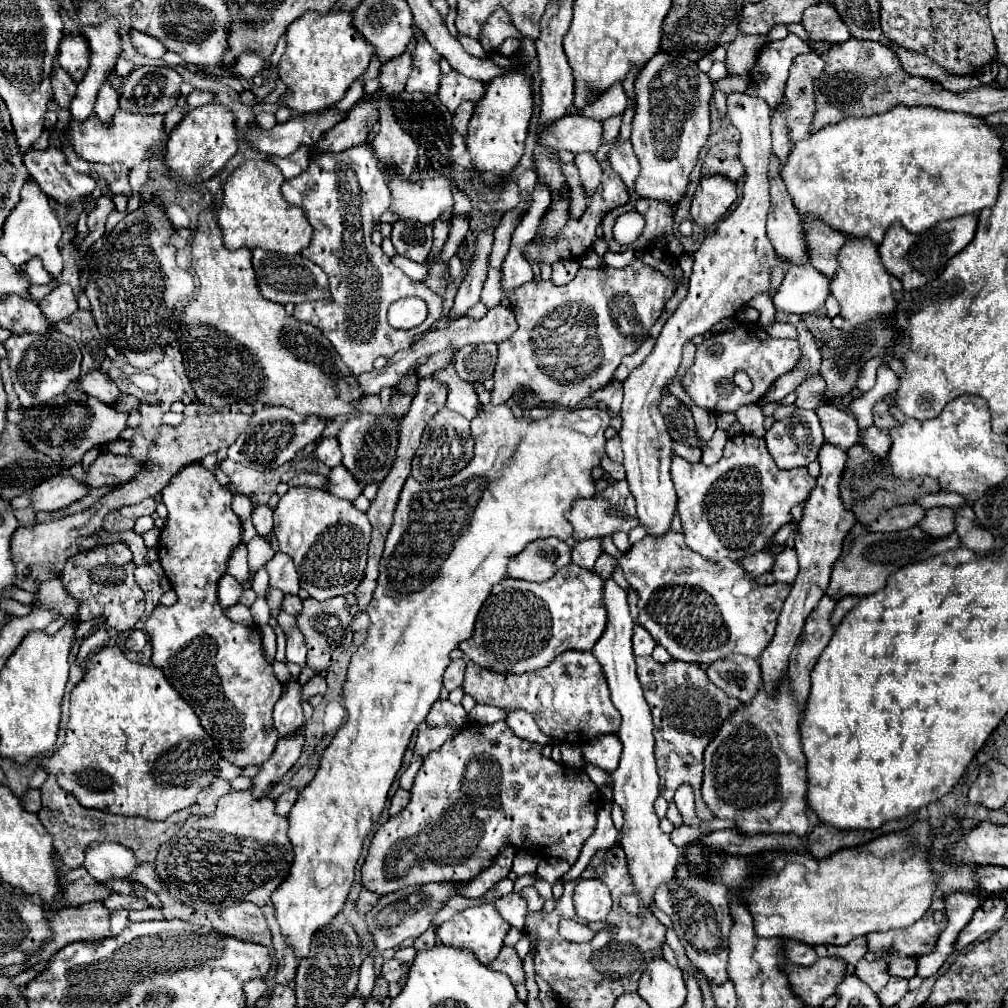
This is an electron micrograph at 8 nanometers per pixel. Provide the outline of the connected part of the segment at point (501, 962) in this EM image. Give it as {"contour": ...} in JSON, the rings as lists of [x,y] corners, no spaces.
{"contour":[[[503,946],[499,956],[489,964],[489,968],[499,970],[503,974],[507,974],[517,990],[517,996],[525,1002],[527,1000],[527,990],[525,990],[525,976],[523,976],[523,968],[521,968],[521,960],[515,952],[515,948],[507,948]]]}

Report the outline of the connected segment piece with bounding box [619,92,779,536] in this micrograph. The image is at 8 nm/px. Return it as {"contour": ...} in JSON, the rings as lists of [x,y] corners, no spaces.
{"contour":[[[747,92],[727,94],[727,116],[731,124],[741,132],[739,160],[745,166],[745,186],[739,206],[717,224],[717,228],[703,240],[699,250],[693,254],[693,272],[689,278],[689,294],[679,304],[679,308],[665,322],[657,344],[647,356],[647,360],[635,368],[623,382],[625,398],[621,408],[623,426],[619,438],[625,452],[625,472],[631,494],[637,500],[639,522],[647,528],[651,536],[661,536],[671,526],[675,512],[677,494],[671,482],[671,436],[667,432],[663,414],[659,412],[659,402],[663,398],[663,388],[677,374],[681,364],[683,346],[699,334],[707,334],[721,320],[739,314],[757,294],[767,294],[771,290],[771,270],[779,264],[775,248],[765,230],[769,214],[769,156],[773,152],[773,138],[769,130],[771,108],[769,104]]]}

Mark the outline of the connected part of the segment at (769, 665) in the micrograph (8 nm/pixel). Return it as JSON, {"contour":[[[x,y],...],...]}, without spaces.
{"contour":[[[823,442],[823,446],[819,448],[817,460],[821,466],[821,474],[817,476],[817,484],[803,504],[803,518],[797,522],[797,532],[795,532],[795,552],[797,552],[797,560],[799,560],[799,574],[797,574],[797,578],[791,586],[791,594],[787,596],[783,610],[779,614],[775,636],[759,658],[763,682],[767,684],[767,688],[775,686],[775,682],[785,676],[787,664],[789,664],[789,654],[803,630],[805,618],[823,598],[829,578],[831,578],[833,562],[841,554],[841,542],[843,542],[845,534],[855,524],[855,516],[851,512],[847,512],[839,500],[839,474],[843,472],[845,458],[847,458],[845,452],[839,446],[833,446],[829,442]]]}

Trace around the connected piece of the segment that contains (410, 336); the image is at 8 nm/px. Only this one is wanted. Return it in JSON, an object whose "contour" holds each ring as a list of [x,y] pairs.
{"contour":[[[353,146],[343,152],[319,152],[319,158],[311,158],[309,168],[291,180],[285,180],[281,192],[291,206],[305,212],[313,226],[309,246],[301,252],[307,260],[315,262],[329,276],[329,302],[299,304],[293,316],[299,322],[307,322],[323,332],[339,352],[347,368],[359,376],[373,370],[373,362],[379,356],[391,358],[395,352],[409,348],[423,328],[395,330],[387,322],[387,308],[403,296],[421,296],[429,308],[427,328],[441,318],[443,298],[431,292],[425,282],[413,282],[383,254],[381,246],[371,242],[371,232],[379,224],[379,218],[391,206],[391,192],[385,184],[383,170],[371,146]]]}

